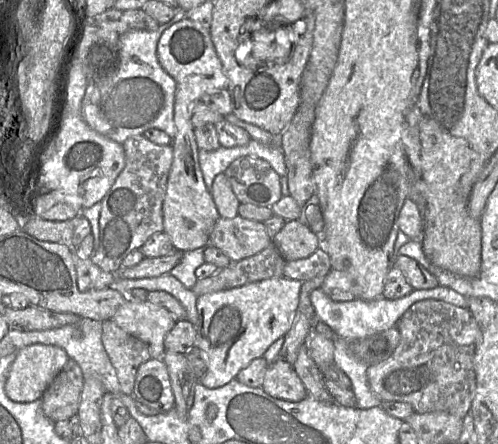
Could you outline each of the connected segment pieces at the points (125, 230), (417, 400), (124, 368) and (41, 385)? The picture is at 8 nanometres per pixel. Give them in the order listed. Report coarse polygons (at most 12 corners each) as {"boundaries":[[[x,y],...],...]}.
{"boundaries":[[[122,143],[90,260],[116,274],[164,230],[172,145]],[[427,299],[367,380],[417,413],[470,413],[482,340],[467,308]],[[112,320],[102,343],[121,392],[133,395],[148,346]],[[54,345],[22,348],[6,395],[42,399],[69,359]]]}

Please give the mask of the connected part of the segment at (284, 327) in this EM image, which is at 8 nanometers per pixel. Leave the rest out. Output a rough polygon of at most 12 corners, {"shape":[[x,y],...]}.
{"shape":[[279,277],[198,296],[197,346],[222,387],[291,328]]}

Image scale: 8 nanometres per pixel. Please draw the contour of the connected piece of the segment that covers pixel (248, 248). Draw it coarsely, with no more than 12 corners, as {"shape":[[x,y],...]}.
{"shape":[[220,217],[209,244],[232,262],[271,241],[263,222]]}

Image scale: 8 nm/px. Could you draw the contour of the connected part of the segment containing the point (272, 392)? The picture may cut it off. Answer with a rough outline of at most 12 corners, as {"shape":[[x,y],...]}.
{"shape":[[268,364],[261,388],[289,402],[308,396],[293,365]]}

